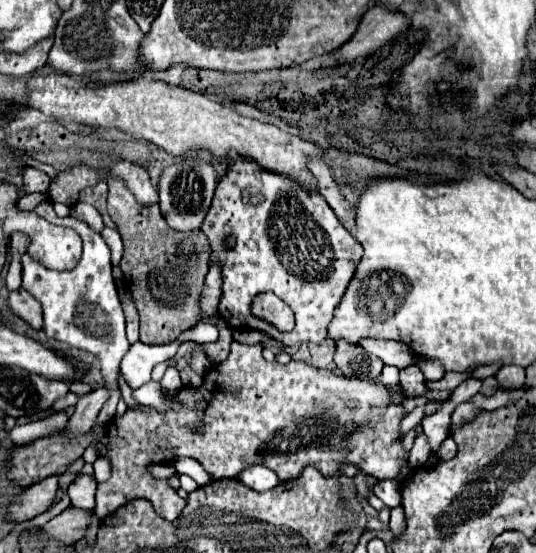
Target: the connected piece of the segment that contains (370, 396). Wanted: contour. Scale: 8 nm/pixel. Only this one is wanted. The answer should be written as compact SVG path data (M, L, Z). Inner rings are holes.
M232 342L230 356L206 372L204 384L200 388L184 388L174 396L176 400L184 402L182 410L160 414L152 408L138 406L136 410L126 410L122 418L114 418L108 424L106 434L98 444L98 454L110 458L112 476L108 482L98 484L94 514L102 520L108 514L114 514L124 502L142 496L154 504L162 518L174 520L182 512L186 500L180 498L180 494L176 494L176 490L170 488L166 480L152 478L148 474L148 466L170 462L180 456L198 460L214 480L236 478L246 466L252 464L268 466L282 480L300 476L302 468L306 466L314 466L322 474L330 476L338 474L340 462L350 462L378 480L396 478L400 460L406 460L408 454L402 450L398 434L398 424L406 412L396 402L392 402L394 396L396 390L382 384L344 378L336 372L318 370L304 362L266 362L260 344L248 346L242 342ZM192 426L202 426L204 432L192 432Z

